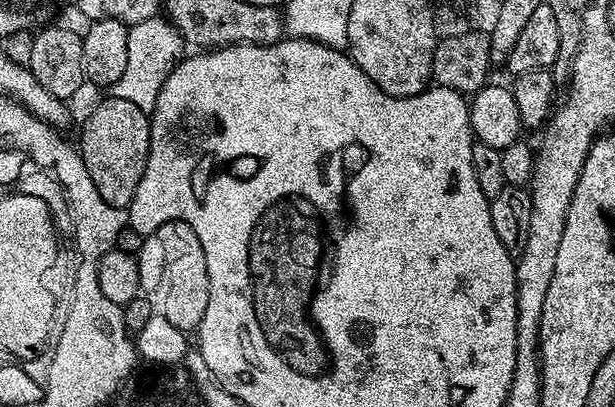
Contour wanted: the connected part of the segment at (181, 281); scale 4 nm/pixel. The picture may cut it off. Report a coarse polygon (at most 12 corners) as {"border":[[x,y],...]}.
{"border":[[164,222],[137,250],[154,316],[194,332],[210,278],[195,229]]}

